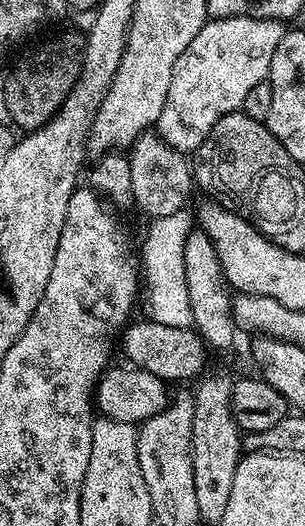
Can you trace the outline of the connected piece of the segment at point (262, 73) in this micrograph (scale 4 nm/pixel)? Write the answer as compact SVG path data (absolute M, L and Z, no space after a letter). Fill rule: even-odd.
M212 18L205 22L186 52L178 56L178 64L174 64L155 133L176 150L195 152L210 136L210 128L222 116L237 113L250 88L267 79L274 48L278 48L285 29L285 23L275 18Z

